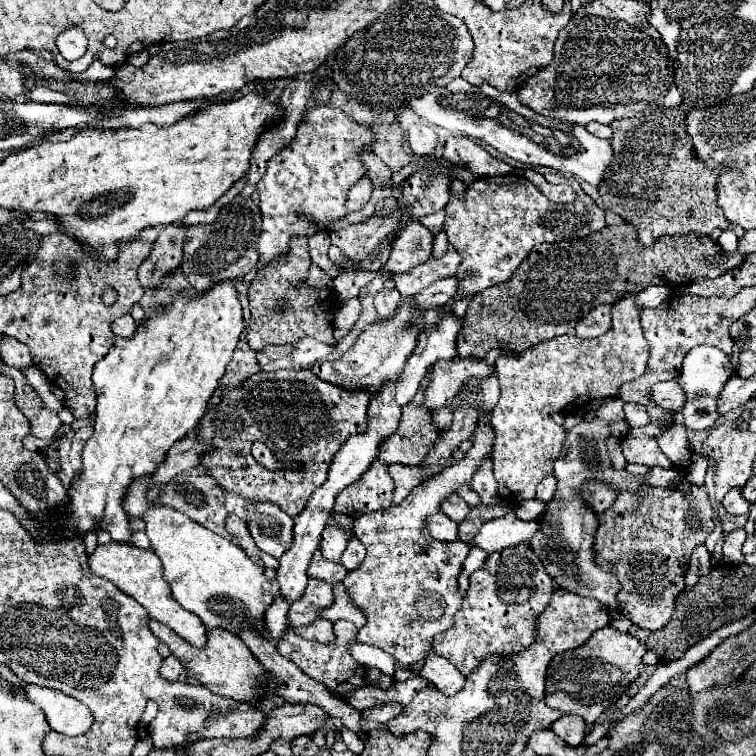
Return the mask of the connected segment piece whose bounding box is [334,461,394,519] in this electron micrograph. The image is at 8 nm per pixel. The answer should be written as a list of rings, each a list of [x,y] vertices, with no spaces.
[[[374,461],[362,479],[338,493],[334,511],[356,519],[364,513],[388,509],[392,505],[392,491],[394,483],[388,475],[388,465]]]

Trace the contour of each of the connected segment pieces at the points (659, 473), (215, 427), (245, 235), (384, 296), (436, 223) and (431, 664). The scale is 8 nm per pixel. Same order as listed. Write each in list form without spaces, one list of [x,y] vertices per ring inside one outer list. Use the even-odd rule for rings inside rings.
[[[602,401],[602,403],[606,403],[606,407],[600,407],[596,411],[594,421],[590,421],[590,423],[582,421],[566,433],[562,453],[554,461],[554,475],[558,477],[558,487],[556,487],[552,501],[548,501],[548,505],[546,505],[548,513],[542,517],[542,527],[530,541],[530,547],[534,549],[534,553],[538,555],[538,559],[542,561],[548,575],[554,579],[554,583],[558,587],[570,589],[582,597],[592,597],[592,599],[600,601],[602,605],[606,605],[608,609],[616,609],[616,593],[620,591],[620,583],[614,575],[610,575],[594,565],[592,545],[594,545],[594,533],[596,533],[598,521],[594,517],[594,511],[590,507],[586,507],[578,489],[586,479],[598,479],[598,481],[604,481],[610,487],[614,487],[618,493],[622,489],[642,493],[640,485],[676,487],[680,481],[684,481],[684,473],[678,473],[678,469],[662,469],[662,467],[654,467],[648,477],[632,475],[628,471],[614,471],[610,467],[610,459],[608,459],[604,441],[610,435],[608,425],[612,421],[624,419],[624,411],[622,411],[624,403],[622,401]]]
[[[282,369],[282,371],[272,371],[272,373],[256,373],[248,377],[242,385],[224,389],[220,401],[218,401],[218,417],[216,417],[216,403],[212,403],[204,417],[198,423],[196,435],[198,441],[208,445],[208,451],[202,453],[200,465],[206,469],[206,473],[216,481],[218,487],[228,489],[236,495],[242,495],[246,501],[254,503],[274,503],[282,511],[286,511],[290,517],[296,517],[314,489],[318,489],[326,481],[326,473],[330,467],[330,461],[338,447],[346,441],[346,437],[366,429],[366,411],[370,403],[370,393],[364,389],[344,389],[334,383],[322,381],[316,377],[310,369]],[[254,441],[268,441],[268,447],[282,457],[282,461],[288,463],[300,463],[302,467],[298,471],[278,471],[270,473],[262,465],[258,465],[250,453],[250,445]]]
[[[236,197],[230,205],[222,207],[216,221],[212,225],[200,225],[200,229],[188,227],[184,239],[184,257],[182,257],[182,271],[196,291],[210,289],[216,281],[244,277],[256,263],[256,243],[258,243],[258,229],[260,229],[260,213],[252,199]]]
[[[382,289],[374,297],[374,305],[378,313],[394,313],[400,305],[400,293],[398,289]]]
[[[440,209],[440,211],[436,211],[436,213],[428,215],[428,217],[422,217],[422,221],[424,221],[424,225],[430,227],[432,233],[436,235],[436,233],[442,229],[442,223],[444,223],[444,209]]]
[[[434,653],[428,655],[420,675],[428,679],[430,683],[434,683],[446,695],[456,695],[464,687],[464,681],[466,681],[466,677],[450,661]]]

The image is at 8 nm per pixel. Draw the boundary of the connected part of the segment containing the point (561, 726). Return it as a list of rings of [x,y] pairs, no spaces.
[[[562,715],[558,721],[554,721],[554,725],[550,725],[550,729],[562,737],[568,745],[576,747],[584,741],[586,735],[586,727],[584,727],[584,719],[582,717],[574,717],[574,715]]]

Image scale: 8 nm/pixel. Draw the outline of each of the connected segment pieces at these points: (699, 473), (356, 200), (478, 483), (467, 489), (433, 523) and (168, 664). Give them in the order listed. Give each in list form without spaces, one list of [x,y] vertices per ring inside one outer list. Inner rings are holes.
[[[692,455],[692,459],[688,461],[688,475],[686,479],[696,485],[696,487],[702,487],[704,485],[704,475],[706,475],[706,467],[708,467],[708,461],[704,455]]]
[[[366,173],[364,177],[358,179],[358,183],[354,183],[354,185],[350,187],[348,199],[346,199],[346,211],[348,211],[348,213],[360,211],[360,209],[368,203],[372,191],[374,191],[374,183],[372,183],[372,179],[370,179],[368,173]]]
[[[492,453],[486,459],[482,459],[482,465],[472,477],[472,485],[474,489],[478,489],[478,493],[482,493],[482,503],[486,505],[500,503],[500,497],[496,493],[496,479],[492,475]]]
[[[462,485],[462,487],[458,487],[458,489],[456,489],[456,495],[458,495],[460,499],[464,499],[470,507],[478,507],[478,505],[480,505],[480,495],[472,489],[472,485]]]
[[[442,511],[430,515],[426,519],[426,529],[430,533],[430,537],[438,539],[438,541],[454,541],[458,539],[456,535],[456,529],[458,529],[458,523],[452,521],[450,517],[446,517]]]
[[[170,655],[170,657],[166,657],[166,659],[162,661],[160,677],[168,679],[168,681],[180,681],[180,683],[186,683],[186,679],[188,679],[184,665],[182,665],[174,655]]]

